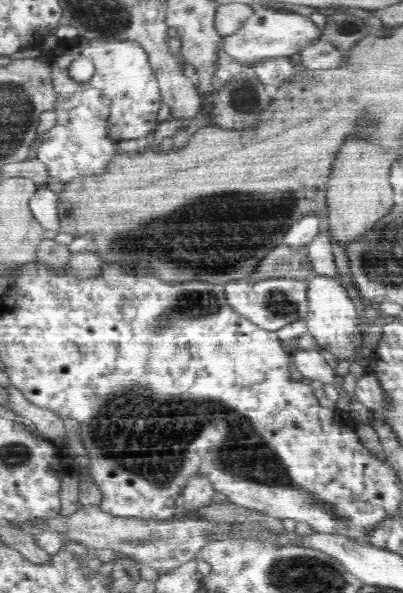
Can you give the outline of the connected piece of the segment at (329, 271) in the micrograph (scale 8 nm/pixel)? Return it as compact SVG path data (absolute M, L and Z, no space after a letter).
M329 231L319 232L307 246L307 258L311 261L311 269L318 275L324 275L340 280L335 259L333 257L331 236Z

